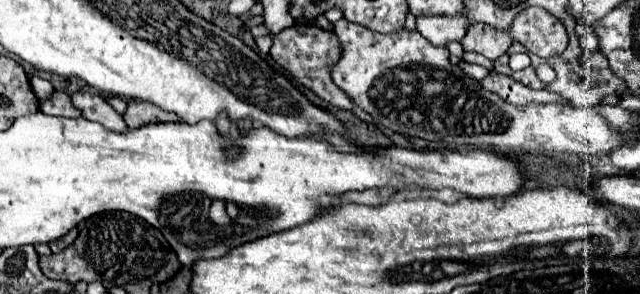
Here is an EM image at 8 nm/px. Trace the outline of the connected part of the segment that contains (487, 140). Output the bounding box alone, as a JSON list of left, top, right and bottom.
[331,19,621,155]

